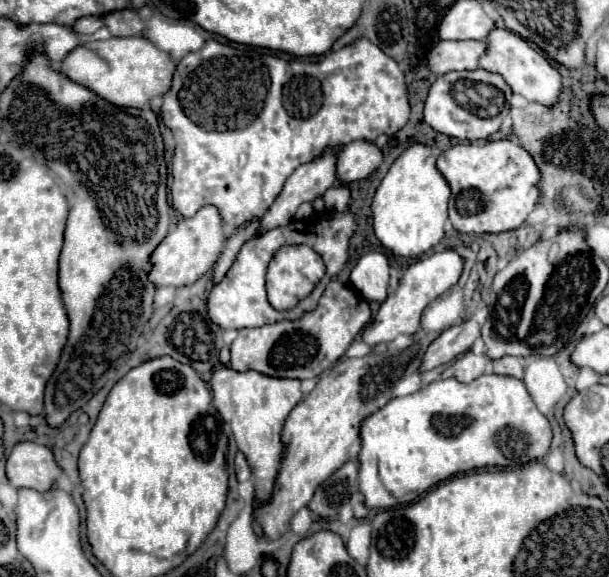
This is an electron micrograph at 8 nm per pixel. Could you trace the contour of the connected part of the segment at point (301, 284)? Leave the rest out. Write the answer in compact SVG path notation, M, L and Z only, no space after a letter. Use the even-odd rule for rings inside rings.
M291 245L279 247L267 267L267 299L277 311L293 309L301 299L305 299L313 287L325 275L325 265L319 261L319 255L309 245Z

